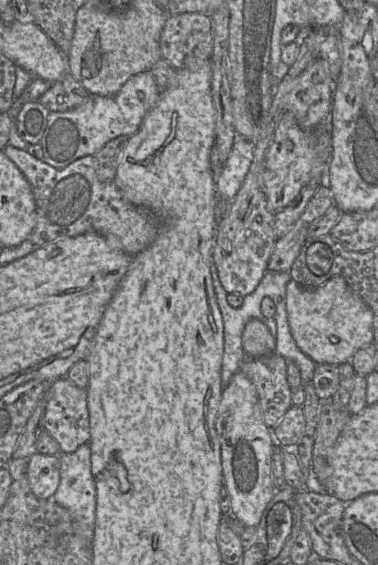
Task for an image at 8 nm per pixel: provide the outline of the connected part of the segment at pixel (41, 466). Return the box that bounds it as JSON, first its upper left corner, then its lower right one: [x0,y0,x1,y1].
[27,453,60,500]

